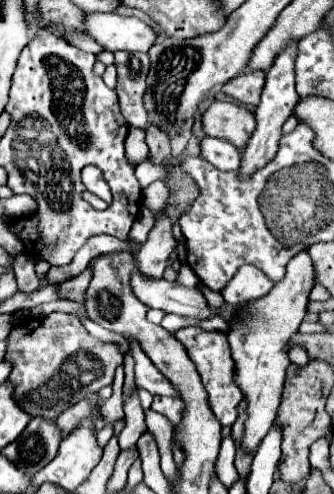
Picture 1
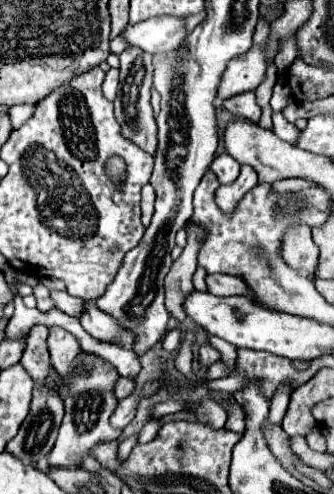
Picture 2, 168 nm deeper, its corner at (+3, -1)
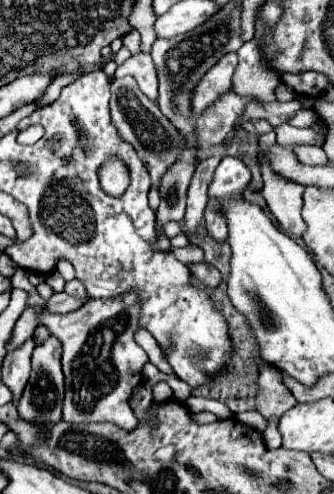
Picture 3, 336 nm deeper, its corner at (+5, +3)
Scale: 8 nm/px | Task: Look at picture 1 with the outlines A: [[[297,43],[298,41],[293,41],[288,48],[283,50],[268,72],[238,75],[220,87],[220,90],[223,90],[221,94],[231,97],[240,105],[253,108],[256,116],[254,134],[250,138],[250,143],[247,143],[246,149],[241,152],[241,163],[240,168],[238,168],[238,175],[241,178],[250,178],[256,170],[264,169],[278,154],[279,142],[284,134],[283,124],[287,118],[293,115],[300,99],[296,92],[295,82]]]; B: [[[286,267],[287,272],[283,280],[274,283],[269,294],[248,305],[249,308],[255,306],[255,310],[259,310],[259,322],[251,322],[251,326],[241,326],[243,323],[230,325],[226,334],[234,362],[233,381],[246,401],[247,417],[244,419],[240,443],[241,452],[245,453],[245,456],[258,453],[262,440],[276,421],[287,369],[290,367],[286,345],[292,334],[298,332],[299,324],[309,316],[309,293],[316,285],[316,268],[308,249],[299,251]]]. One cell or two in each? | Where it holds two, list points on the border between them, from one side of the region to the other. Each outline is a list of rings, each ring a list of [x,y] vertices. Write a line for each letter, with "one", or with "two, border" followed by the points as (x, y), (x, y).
A: two, border (266, 73), (260, 99), (255, 108)
B: one

